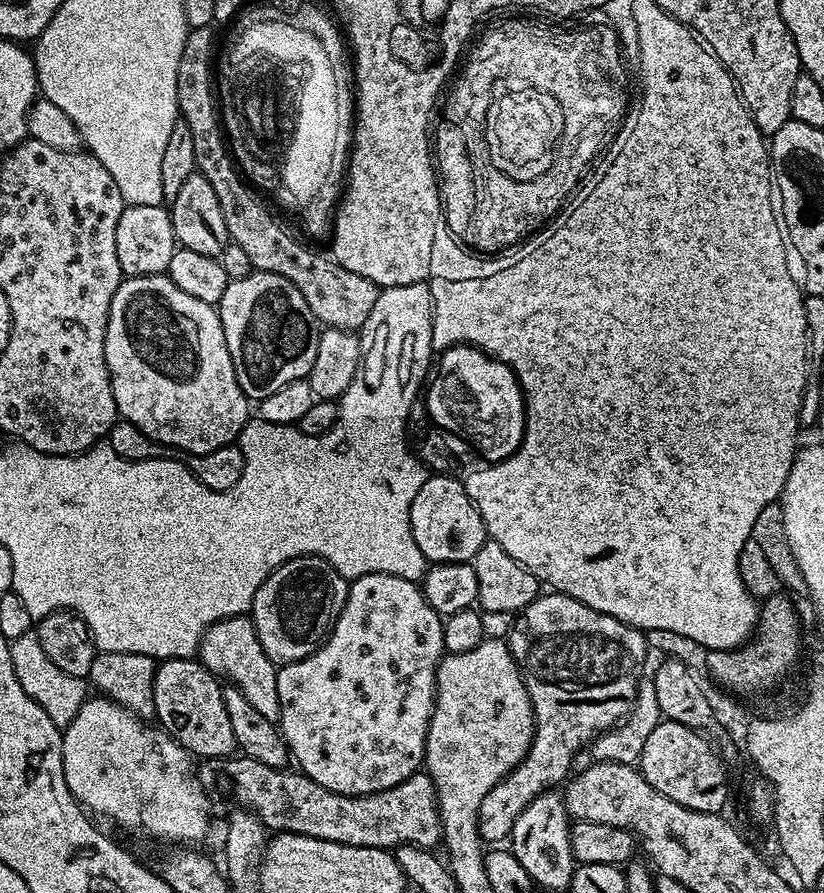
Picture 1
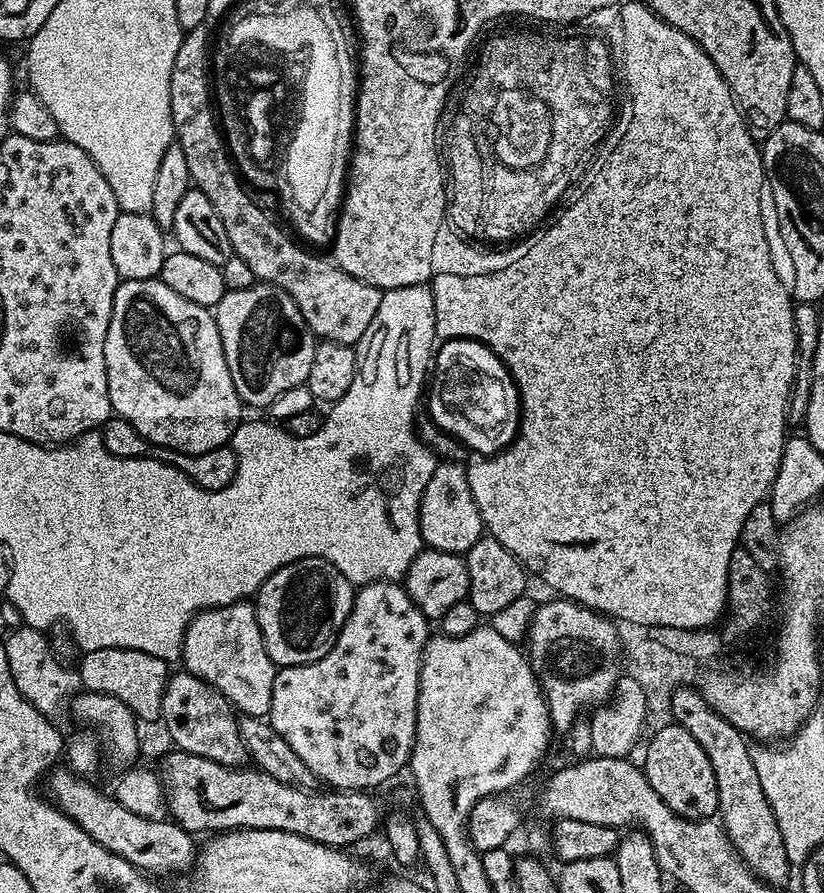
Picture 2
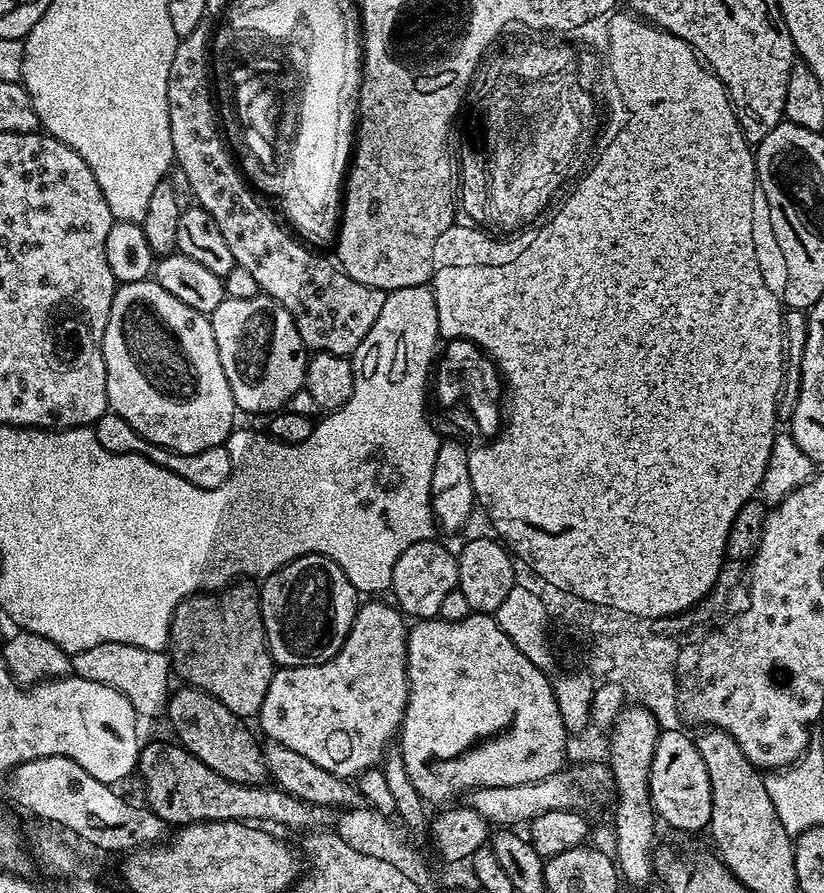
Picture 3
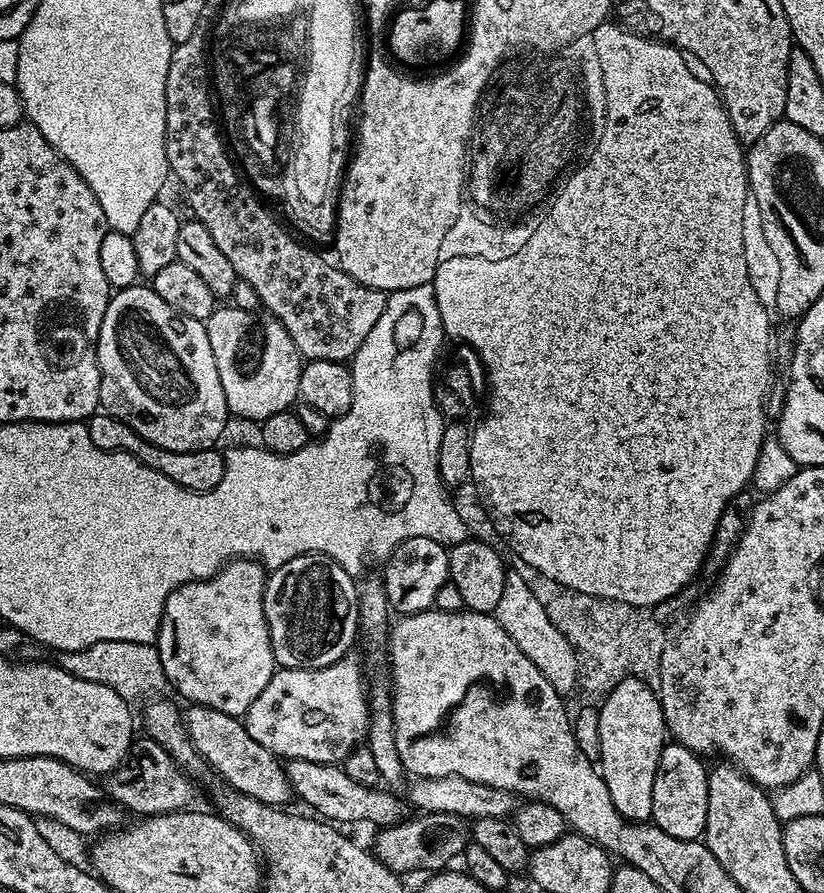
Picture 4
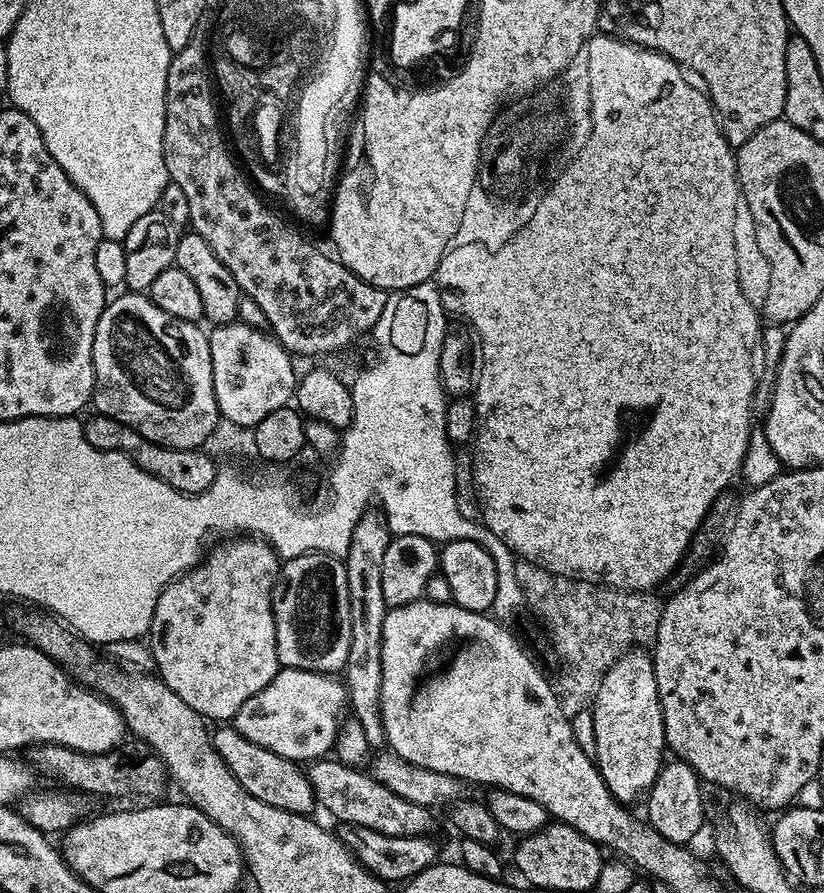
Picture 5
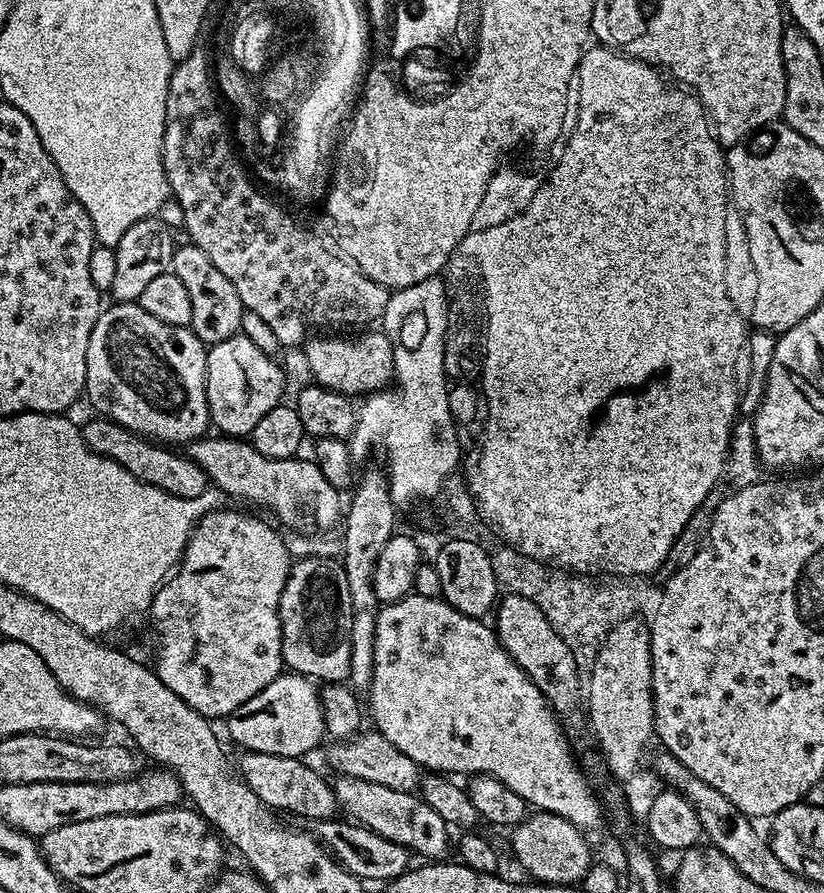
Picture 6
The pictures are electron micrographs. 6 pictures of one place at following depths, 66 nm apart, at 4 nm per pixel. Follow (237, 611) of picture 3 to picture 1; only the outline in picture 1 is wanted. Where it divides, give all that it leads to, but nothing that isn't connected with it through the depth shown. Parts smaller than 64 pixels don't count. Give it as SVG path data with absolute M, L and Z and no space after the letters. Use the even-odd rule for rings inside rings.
M247 615L231 616L206 628L204 637L200 639L198 659L221 681L242 690L242 694L246 694L246 699L250 701L250 706L254 706L254 710L258 710L262 718L279 721L280 703L276 681L278 668L272 663L266 650L262 650L262 642L258 642L256 628Z

